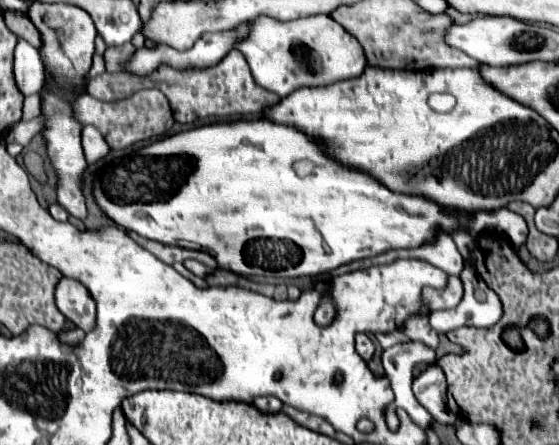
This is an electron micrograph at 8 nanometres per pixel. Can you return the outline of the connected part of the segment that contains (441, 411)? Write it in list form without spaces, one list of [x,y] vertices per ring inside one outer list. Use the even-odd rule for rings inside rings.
[[[429,365],[419,377],[413,379],[413,393],[435,421],[447,425],[457,421],[457,415],[453,415],[447,407],[447,383],[439,365]]]

